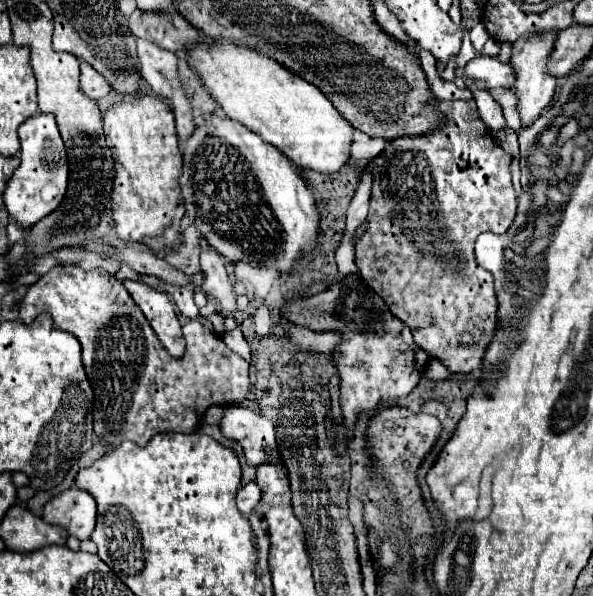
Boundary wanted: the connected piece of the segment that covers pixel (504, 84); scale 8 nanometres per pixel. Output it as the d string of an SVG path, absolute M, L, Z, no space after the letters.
M476 56L466 66L454 68L456 78L466 80L480 80L488 88L512 88L514 86L514 70L510 64L502 64L498 58L490 56Z

